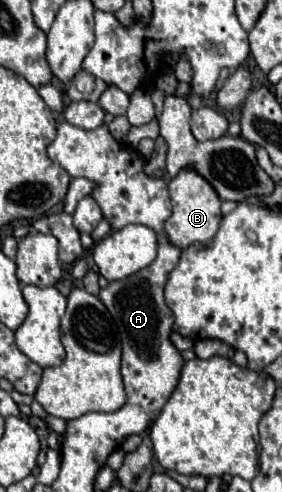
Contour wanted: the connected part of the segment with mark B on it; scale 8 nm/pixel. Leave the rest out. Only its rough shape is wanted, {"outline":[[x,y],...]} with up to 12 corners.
{"outline":[[188,166],[170,180],[168,240],[182,250],[218,232],[222,200]]}

